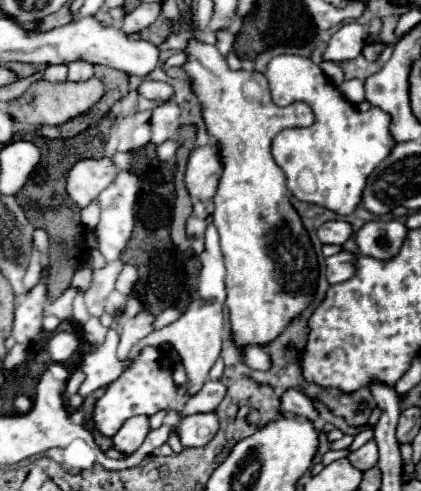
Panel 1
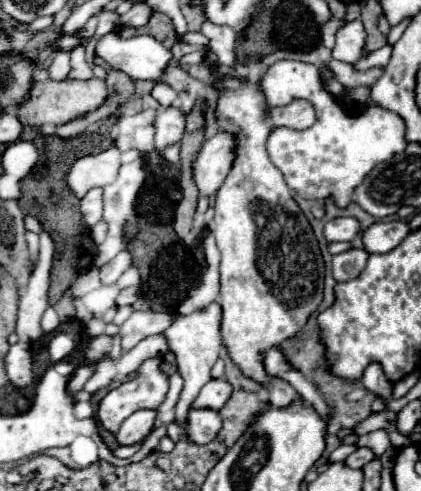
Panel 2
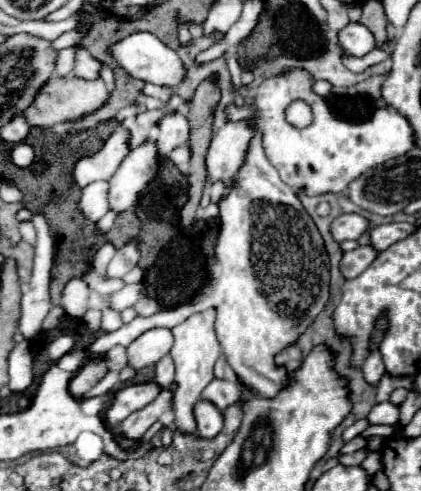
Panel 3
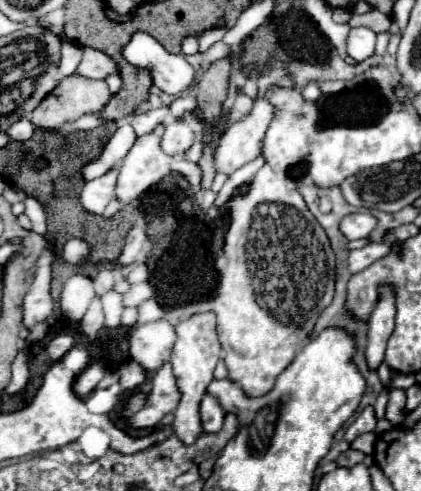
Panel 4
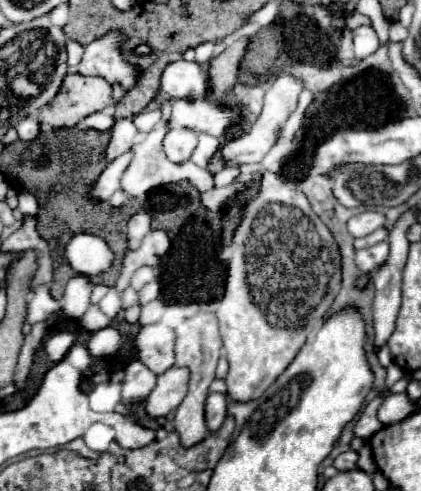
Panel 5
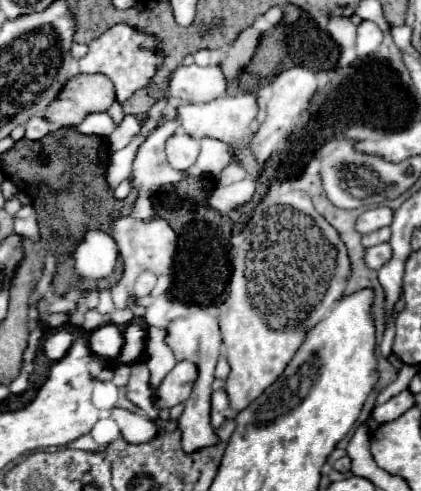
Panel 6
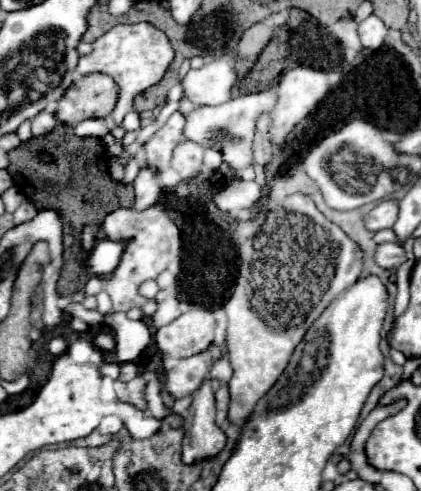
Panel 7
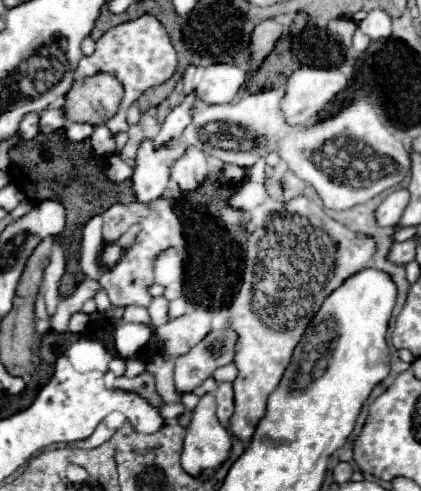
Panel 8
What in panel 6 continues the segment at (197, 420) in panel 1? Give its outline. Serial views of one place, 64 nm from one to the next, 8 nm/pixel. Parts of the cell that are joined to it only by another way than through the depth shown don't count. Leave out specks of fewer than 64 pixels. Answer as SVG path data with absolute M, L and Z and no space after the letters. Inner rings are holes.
M220 388L212 394L212 426L220 428L226 422L228 416L230 416L228 394L224 392L224 388Z

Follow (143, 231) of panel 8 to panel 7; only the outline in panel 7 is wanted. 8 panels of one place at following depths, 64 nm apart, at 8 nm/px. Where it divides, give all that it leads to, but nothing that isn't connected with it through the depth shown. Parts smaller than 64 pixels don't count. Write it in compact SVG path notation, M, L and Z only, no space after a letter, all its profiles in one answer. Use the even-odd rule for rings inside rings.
M154 204L146 210L116 208L114 212L110 212L104 218L102 230L108 240L126 242L126 250L122 254L118 268L108 278L104 278L104 290L108 292L114 310L126 312L134 306L144 306L146 298L138 292L140 284L156 278L158 272L164 270L172 260L180 258L182 242L180 242L180 230L178 230L176 222L166 214L166 210L160 204Z

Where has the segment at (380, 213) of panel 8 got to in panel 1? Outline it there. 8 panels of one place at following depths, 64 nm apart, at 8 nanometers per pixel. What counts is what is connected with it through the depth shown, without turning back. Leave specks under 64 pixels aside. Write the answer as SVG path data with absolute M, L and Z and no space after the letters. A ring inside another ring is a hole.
M332 220L318 228L322 244L344 244L352 236L352 224L346 220Z

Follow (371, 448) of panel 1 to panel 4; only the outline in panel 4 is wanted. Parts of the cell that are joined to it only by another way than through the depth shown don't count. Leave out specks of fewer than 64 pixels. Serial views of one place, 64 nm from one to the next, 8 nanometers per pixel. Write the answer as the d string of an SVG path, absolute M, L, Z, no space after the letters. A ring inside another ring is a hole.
M346 450L346 452L342 452L338 458L336 458L336 466L342 466L342 468L352 468L354 464L360 464L362 460L364 460L364 452L360 452L360 450Z

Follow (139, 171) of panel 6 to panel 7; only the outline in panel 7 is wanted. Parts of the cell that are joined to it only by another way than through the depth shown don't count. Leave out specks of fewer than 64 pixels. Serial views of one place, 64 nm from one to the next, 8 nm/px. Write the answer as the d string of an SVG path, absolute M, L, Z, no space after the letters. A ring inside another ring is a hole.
M174 112L166 124L144 144L140 154L140 164L154 166L160 174L170 164L170 154L174 150L174 144L182 138L182 130L186 124L186 116L182 112Z

